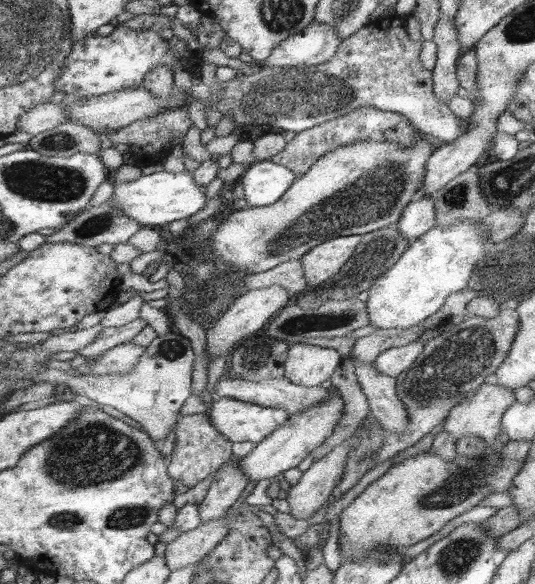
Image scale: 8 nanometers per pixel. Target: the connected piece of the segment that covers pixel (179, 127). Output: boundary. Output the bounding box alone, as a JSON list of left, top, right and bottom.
[107,106,193,167]

